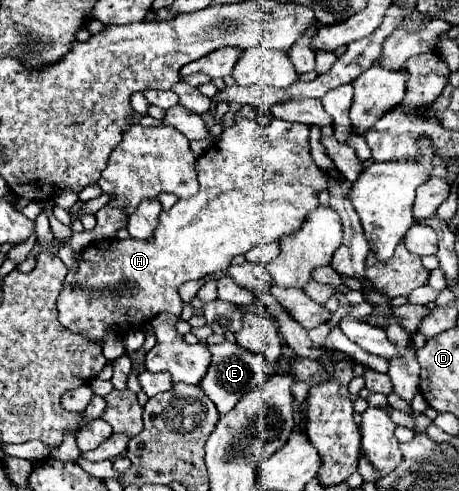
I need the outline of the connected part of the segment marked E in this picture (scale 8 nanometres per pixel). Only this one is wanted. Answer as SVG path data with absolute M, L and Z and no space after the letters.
M224 341L218 345L210 345L210 353L212 353L212 361L208 373L200 381L200 389L210 397L210 401L216 405L220 415L232 411L232 407L240 401L240 397L252 391L252 387L260 387L260 383L264 383L264 379L276 371L276 367L270 365L260 353L242 349L238 343Z

